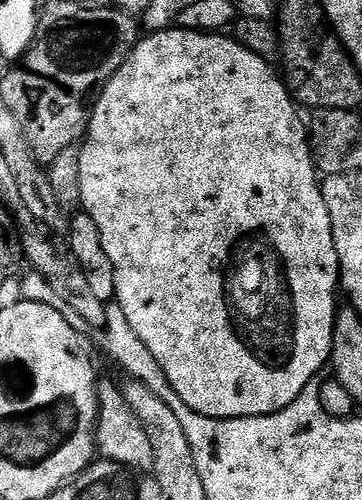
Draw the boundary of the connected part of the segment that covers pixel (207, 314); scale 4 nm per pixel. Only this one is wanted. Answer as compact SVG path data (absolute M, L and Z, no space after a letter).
M170 27L160 31L153 31L145 36L149 37L143 38L144 36L142 36L140 40L134 44L132 51L129 52L129 57L119 67L117 74L106 83L105 88L101 90L99 96L96 98L95 104L92 106L91 116L88 118L87 128L83 134L83 144L80 146L80 204L83 206L84 212L88 213L89 218L91 218L95 223L95 227L99 227L99 239L103 243L103 251L107 251L107 259L111 259L111 267L113 268L113 274L115 275L116 304L120 305L132 330L135 331L135 335L139 335L139 339L147 347L147 351L151 351L151 355L155 355L155 363L159 363L163 375L171 383L171 387L179 395L179 399L183 399L183 403L187 403L187 407L191 407L191 411L195 411L204 417L214 417L216 421L230 421L231 419L239 419L240 417L266 417L272 413L278 413L279 411L286 409L287 406L289 406L290 403L305 390L307 383L318 376L316 373L319 372L324 365L326 368L327 362L330 360L333 351L332 321L337 318L338 306L334 304L326 307L326 321L318 323L317 333L306 332L304 336L302 336L301 344L297 346L295 353L296 356L299 355L305 357L305 369L301 365L285 365L282 369L272 369L269 365L260 365L260 363L253 358L256 356L254 356L251 350L247 347L237 345L236 338L229 333L229 322L225 321L225 305L221 305L222 286L219 270L221 270L221 257L225 257L225 249L229 249L229 241L233 241L233 237L237 237L237 233L245 233L247 229L263 227L264 229L269 229L269 234L273 237L273 241L277 241L277 249L281 249L281 253L285 253L285 261L289 264L289 277L293 277L293 286L295 286L296 294L302 297L302 299L309 299L309 297L329 297L333 292L338 292L339 270L341 264L339 263L337 252L335 251L335 239L333 238L333 232L331 231L331 215L327 211L325 197L321 194L321 181L319 180L317 166L313 164L313 152L309 150L309 134L307 132L306 122L304 120L301 122L300 119L297 118L297 112L299 112L298 106L295 104L294 98L291 96L286 82L279 76L278 70L276 73L276 71L273 70L274 66L270 64L270 62L263 60L258 53L252 53L247 46L242 45L240 41L234 39L232 36L218 35L216 33L196 33L190 29L182 29L180 27Z

